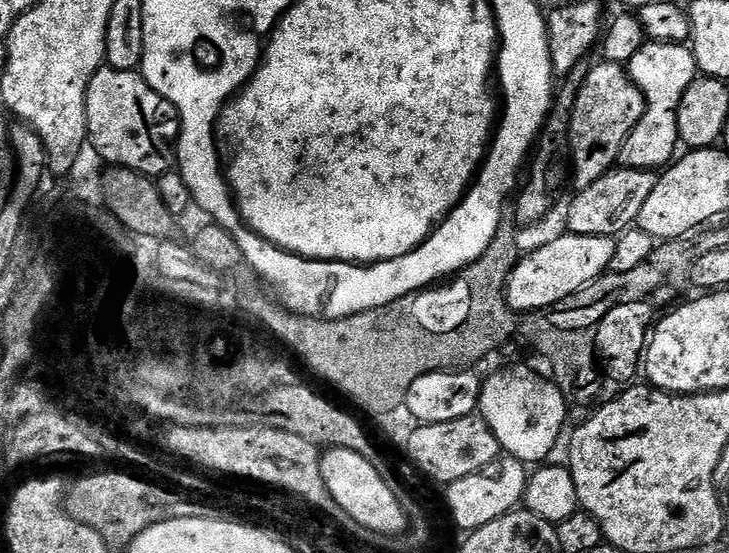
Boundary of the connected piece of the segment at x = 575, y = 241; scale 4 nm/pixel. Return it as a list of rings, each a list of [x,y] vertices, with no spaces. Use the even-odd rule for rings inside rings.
[[[563,235],[516,261],[516,269],[509,274],[504,290],[513,312],[527,314],[563,305],[567,296],[587,288],[608,272],[616,245],[613,237]]]

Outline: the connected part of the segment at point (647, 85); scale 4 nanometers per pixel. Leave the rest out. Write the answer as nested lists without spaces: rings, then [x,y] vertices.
[[[646,42],[634,58],[626,65],[629,76],[642,90],[646,110],[638,122],[638,126],[628,135],[620,151],[619,163],[626,168],[643,168],[660,170],[673,163],[677,155],[676,148],[680,144],[678,134],[678,106],[682,102],[682,94],[694,82],[698,75],[696,59],[691,47],[683,44],[654,44]]]

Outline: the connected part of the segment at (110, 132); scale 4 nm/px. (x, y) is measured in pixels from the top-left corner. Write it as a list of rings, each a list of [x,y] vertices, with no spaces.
[[[107,66],[100,68],[94,78],[90,78],[90,86],[86,94],[86,118],[88,119],[88,140],[90,144],[96,147],[96,152],[104,160],[109,160],[109,165],[117,168],[128,168],[132,172],[141,172],[143,176],[149,178],[159,178],[173,167],[174,157],[176,154],[176,141],[180,139],[180,115],[178,110],[169,100],[162,98],[159,94],[144,81],[143,75],[139,71],[123,72],[117,68],[109,68]]]

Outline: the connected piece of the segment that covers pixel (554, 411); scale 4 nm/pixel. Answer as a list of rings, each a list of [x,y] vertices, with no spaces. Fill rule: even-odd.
[[[512,368],[483,379],[478,412],[494,430],[501,451],[532,466],[547,461],[544,459],[555,448],[566,420],[566,402],[567,397],[551,379],[540,378],[522,368]]]

